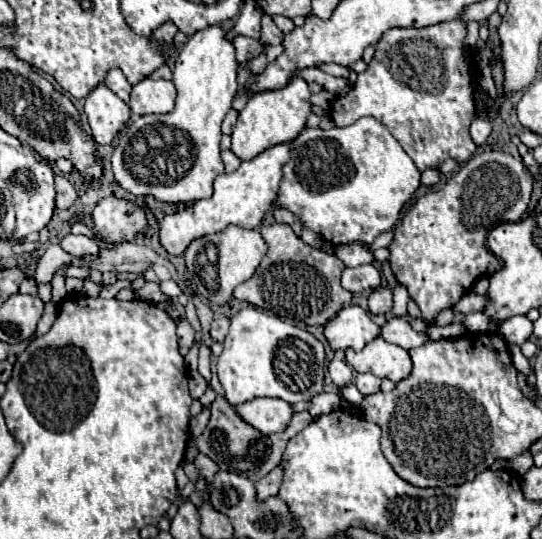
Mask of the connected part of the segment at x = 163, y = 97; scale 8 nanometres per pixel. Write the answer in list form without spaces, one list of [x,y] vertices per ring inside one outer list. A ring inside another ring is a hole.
[[[142,79],[134,85],[130,95],[130,109],[136,115],[170,113],[176,101],[176,87],[166,79]]]

